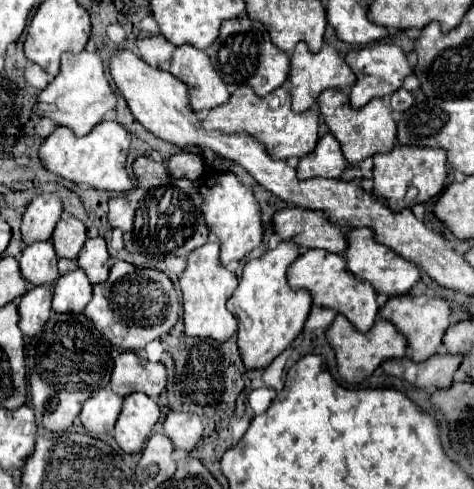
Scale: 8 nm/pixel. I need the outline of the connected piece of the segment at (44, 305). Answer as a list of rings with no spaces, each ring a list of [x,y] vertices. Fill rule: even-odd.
[[[33,286],[19,302],[19,328],[25,336],[35,336],[49,320],[53,286]]]

